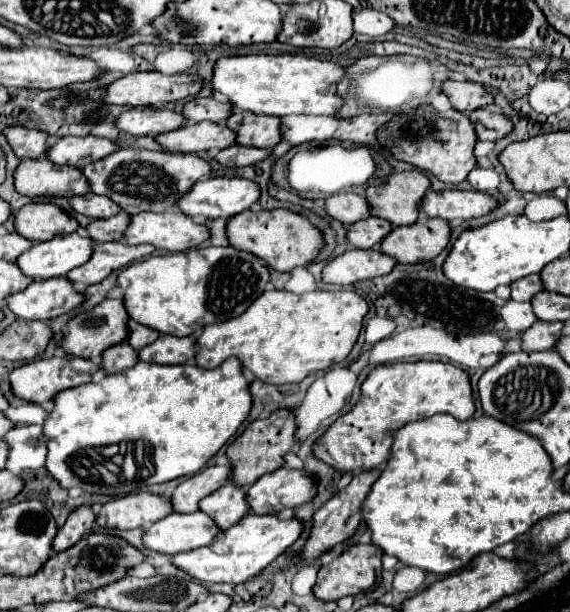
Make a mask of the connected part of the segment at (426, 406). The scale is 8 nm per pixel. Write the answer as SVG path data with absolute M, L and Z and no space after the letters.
M431 360L379 364L363 380L359 402L347 414L339 416L313 444L313 454L339 472L355 472L359 468L373 470L383 466L389 458L389 432L435 414L451 414L457 420L467 420L473 412L473 392L465 370Z

